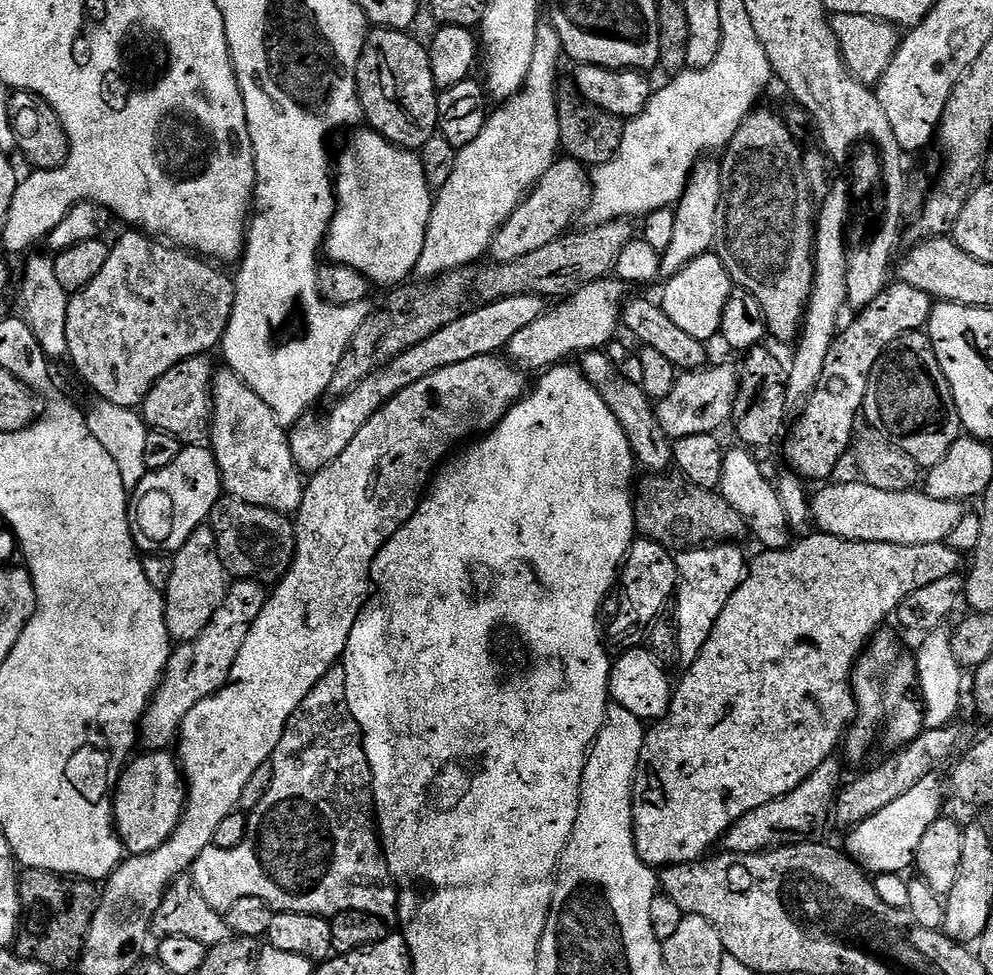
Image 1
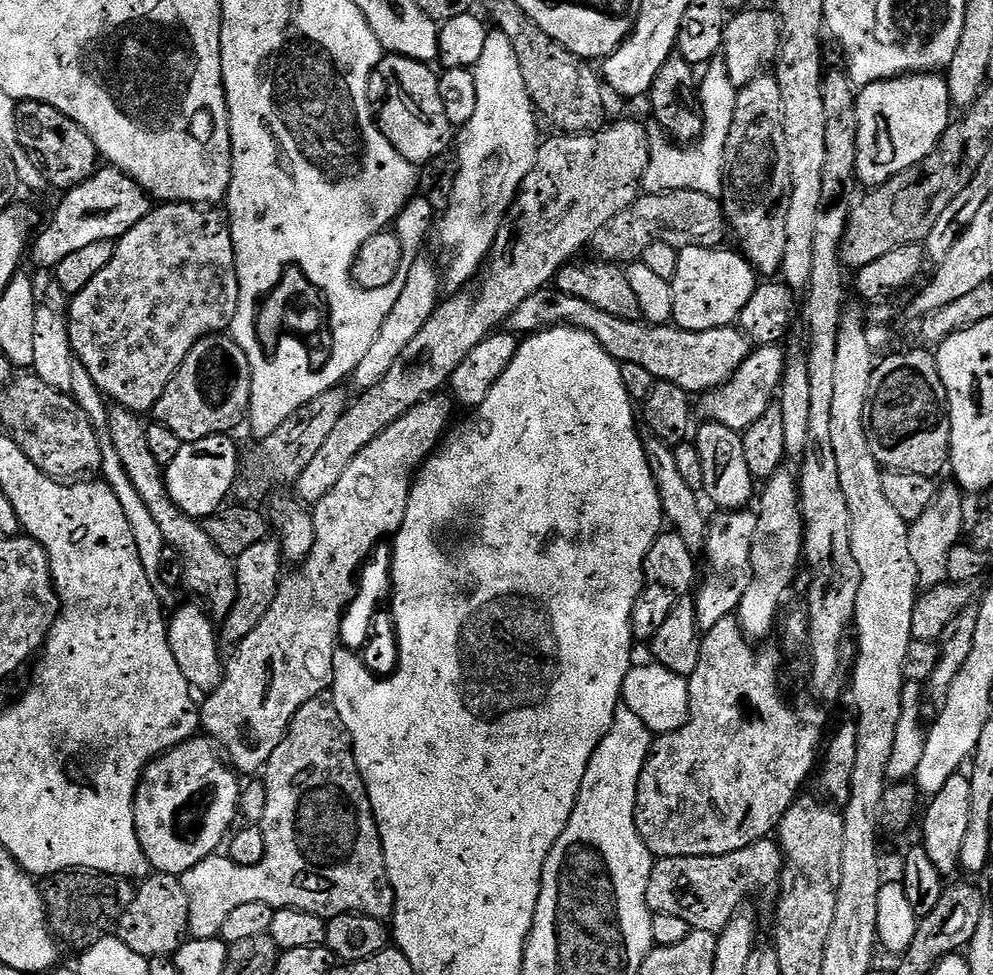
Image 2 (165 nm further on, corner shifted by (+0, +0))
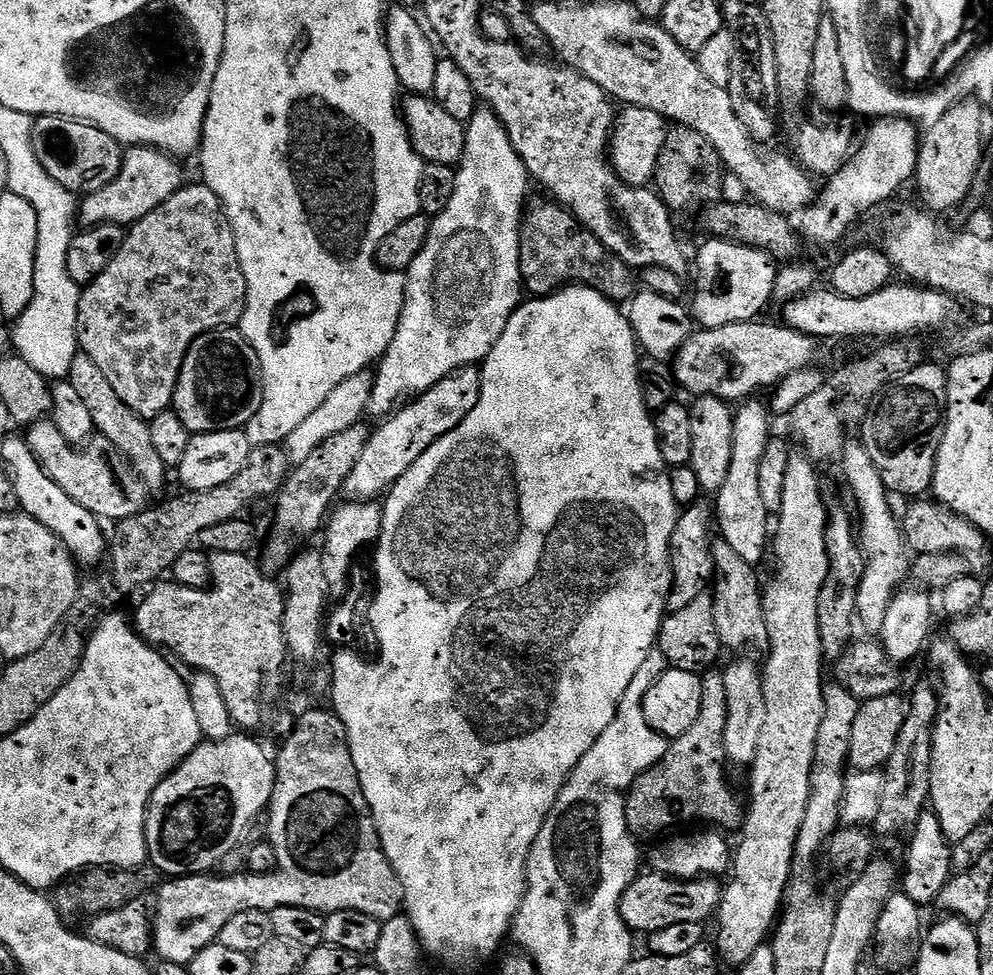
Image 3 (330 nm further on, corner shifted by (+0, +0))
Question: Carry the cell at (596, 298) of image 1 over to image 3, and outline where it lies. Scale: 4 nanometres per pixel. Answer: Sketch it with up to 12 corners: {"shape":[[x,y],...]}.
{"shape":[[459,368],[369,435],[343,495],[383,497],[478,406]]}

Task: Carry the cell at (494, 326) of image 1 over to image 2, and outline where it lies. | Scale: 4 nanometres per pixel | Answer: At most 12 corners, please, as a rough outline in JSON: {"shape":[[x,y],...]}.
{"shape":[[555,290],[530,294],[513,334],[583,328],[620,364],[690,394],[750,351],[736,326],[695,332],[623,320]]}

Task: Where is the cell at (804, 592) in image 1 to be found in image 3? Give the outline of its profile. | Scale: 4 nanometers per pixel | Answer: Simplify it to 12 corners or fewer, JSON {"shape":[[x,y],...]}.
{"shape":[[724,677],[626,793],[633,837],[705,820],[739,829],[724,777]]}

